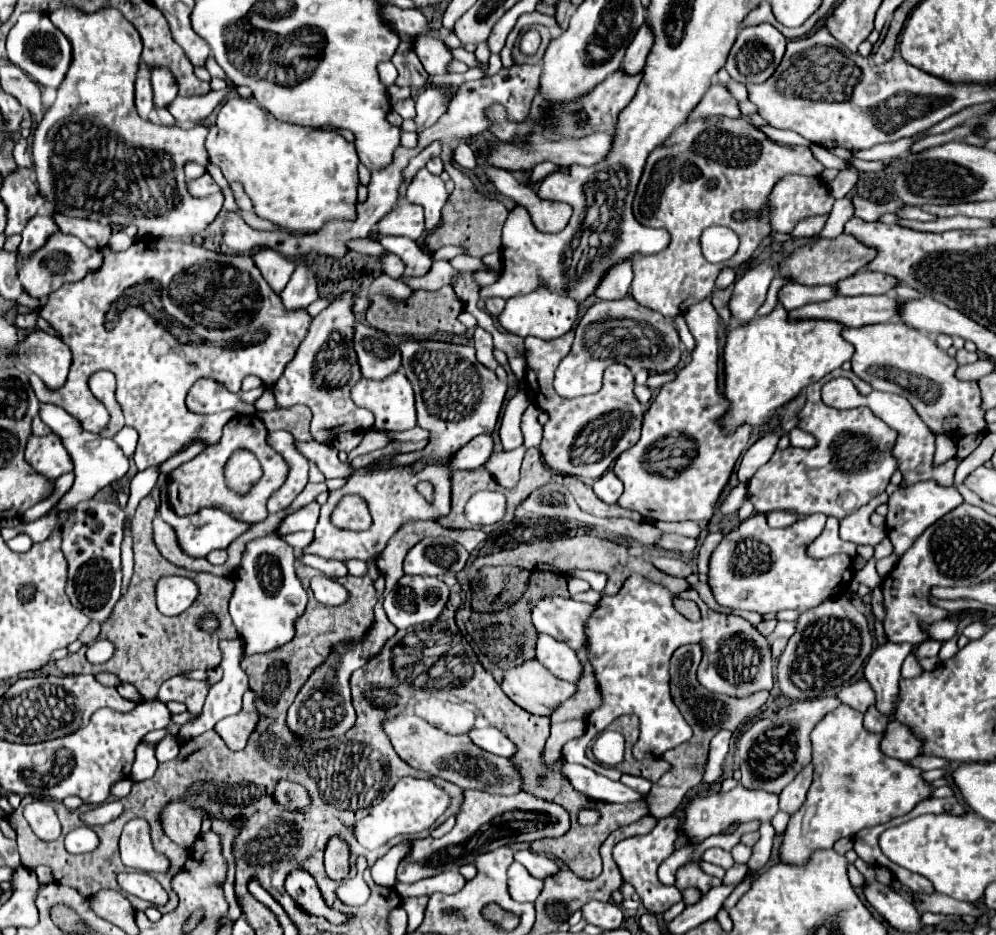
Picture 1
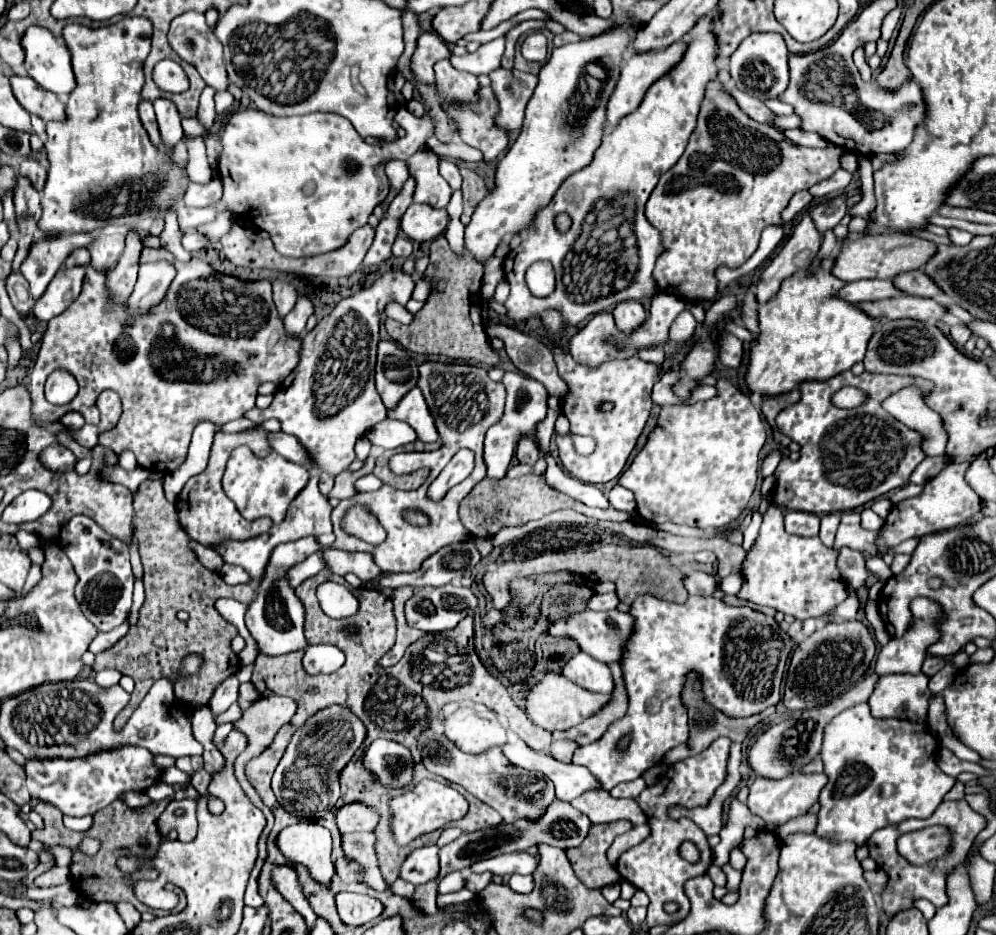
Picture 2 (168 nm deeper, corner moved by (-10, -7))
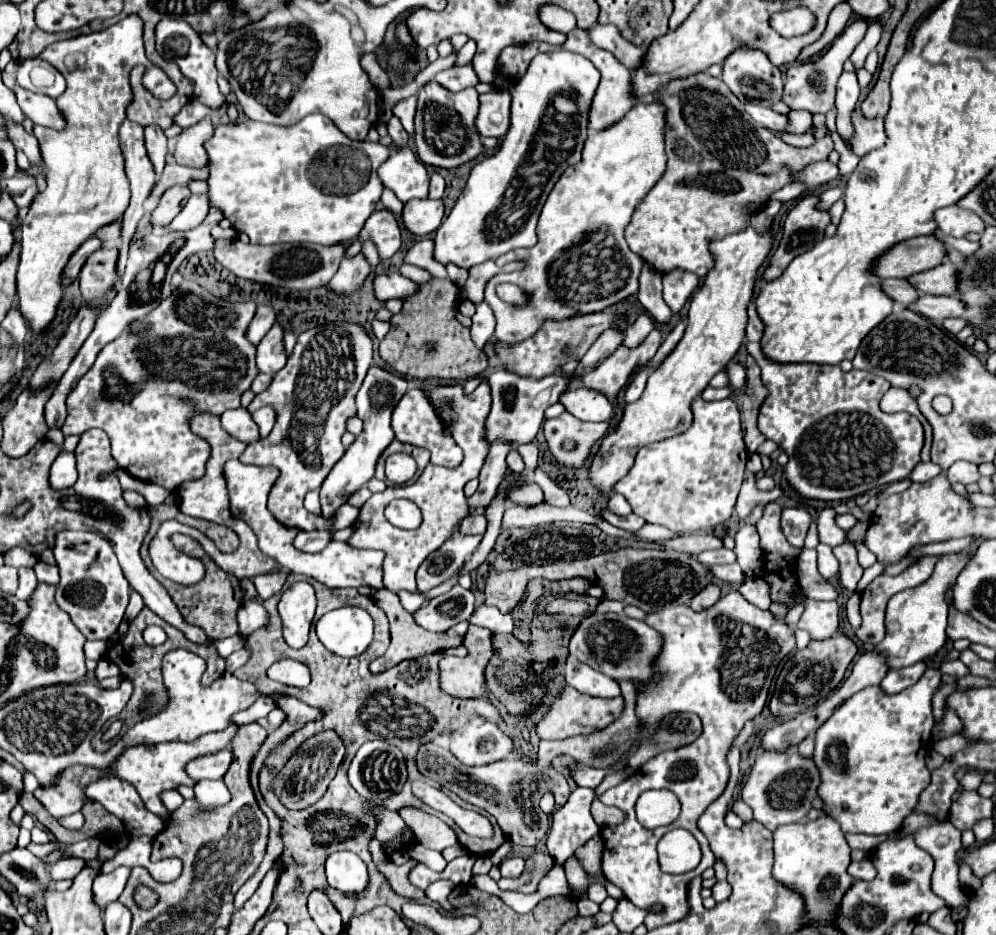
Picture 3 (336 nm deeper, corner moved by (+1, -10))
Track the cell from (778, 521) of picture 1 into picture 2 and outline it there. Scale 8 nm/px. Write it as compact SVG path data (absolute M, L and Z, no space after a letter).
M788 511L784 519L786 531L792 535L800 537L814 537L820 531L820 517L818 515L808 515L800 511Z

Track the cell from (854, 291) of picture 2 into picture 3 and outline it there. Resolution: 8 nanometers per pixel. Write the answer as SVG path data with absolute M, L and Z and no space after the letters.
M883 280L881 282L881 288L883 292L897 304L901 306L909 306L911 302L917 300L919 292L913 290L913 286L909 286L907 280Z

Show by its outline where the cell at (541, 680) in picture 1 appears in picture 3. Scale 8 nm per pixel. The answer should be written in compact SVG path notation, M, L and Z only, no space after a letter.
M563 686L557 696L557 702L549 708L545 718L537 724L537 736L545 738L545 740L561 740L561 738L577 736L577 734L591 734L593 730L601 730L609 722L613 722L613 718L617 718L617 714L621 714L621 706L623 706L621 696L609 698L609 700L593 698L593 696L577 692L571 686Z

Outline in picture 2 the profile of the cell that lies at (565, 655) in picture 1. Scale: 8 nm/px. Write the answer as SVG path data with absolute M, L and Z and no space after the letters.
M580 651L578 655L574 655L564 671L562 671L570 681L574 681L576 685L588 689L588 691L596 691L596 693L612 693L614 687L614 679L612 673L608 669L608 665L592 659L590 655L584 655L584 651Z

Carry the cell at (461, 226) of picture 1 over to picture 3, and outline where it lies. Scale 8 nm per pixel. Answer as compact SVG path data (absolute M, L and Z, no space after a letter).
M431 278L417 286L417 292L407 296L403 310L391 318L391 330L379 344L381 358L397 372L425 378L453 378L469 380L487 368L487 356L471 340L471 330L457 320L459 314L459 288L453 280Z

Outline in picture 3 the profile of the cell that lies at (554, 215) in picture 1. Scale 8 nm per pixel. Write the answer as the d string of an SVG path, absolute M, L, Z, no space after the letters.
M507 90L487 92L479 96L479 114L475 126L483 138L501 138L509 130L509 102L511 96Z

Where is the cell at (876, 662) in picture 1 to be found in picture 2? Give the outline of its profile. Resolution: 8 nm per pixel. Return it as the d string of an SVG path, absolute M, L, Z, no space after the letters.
M916 597L910 603L910 611L912 611L912 625L908 627L908 631L900 637L900 639L890 639L878 653L876 657L876 673L878 675L888 675L888 673L920 673L922 661L926 657L926 649L940 641L940 623L946 617L944 609L940 609L940 603L932 601L932 599L924 599L924 597Z

